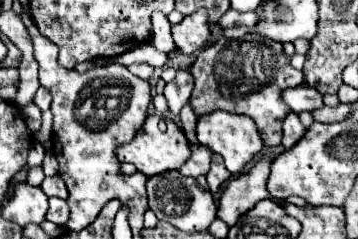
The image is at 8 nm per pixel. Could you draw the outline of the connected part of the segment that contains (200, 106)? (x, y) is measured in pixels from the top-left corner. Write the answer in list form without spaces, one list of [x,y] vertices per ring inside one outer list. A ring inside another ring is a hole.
[[[270,44],[248,46],[242,68],[236,66],[236,52],[232,56],[218,52],[218,60],[212,64],[210,48],[206,48],[198,54],[194,68],[192,68],[192,76],[196,78],[196,84],[194,84],[190,102],[192,102],[196,116],[212,114],[214,110],[224,110],[230,114],[246,114],[256,122],[260,138],[264,140],[264,146],[268,148],[280,144],[282,122],[286,114],[290,114],[290,108],[280,98],[282,90],[286,90],[288,86],[300,86],[304,82],[304,74],[290,66],[290,58],[280,48],[274,48]],[[268,74],[272,76],[272,80],[268,78]]]

